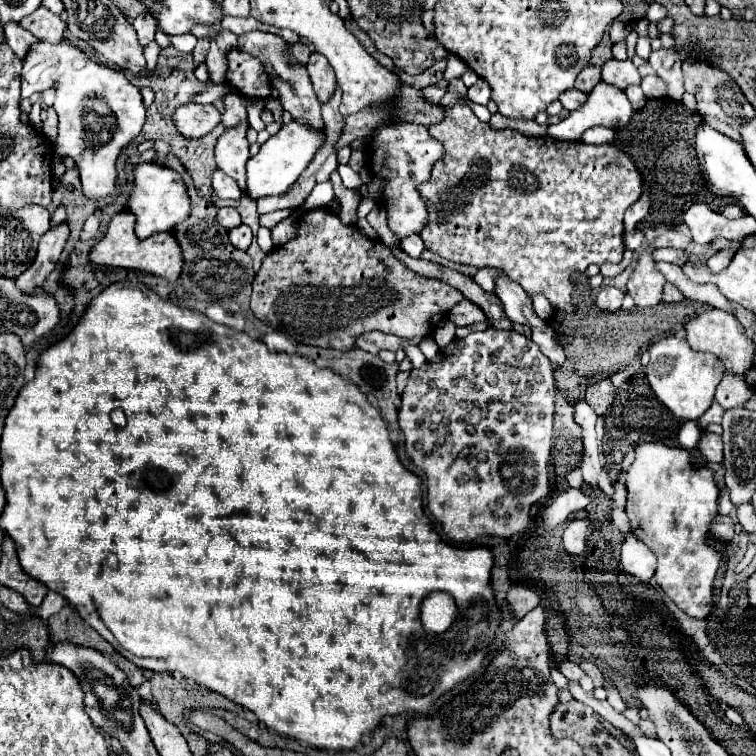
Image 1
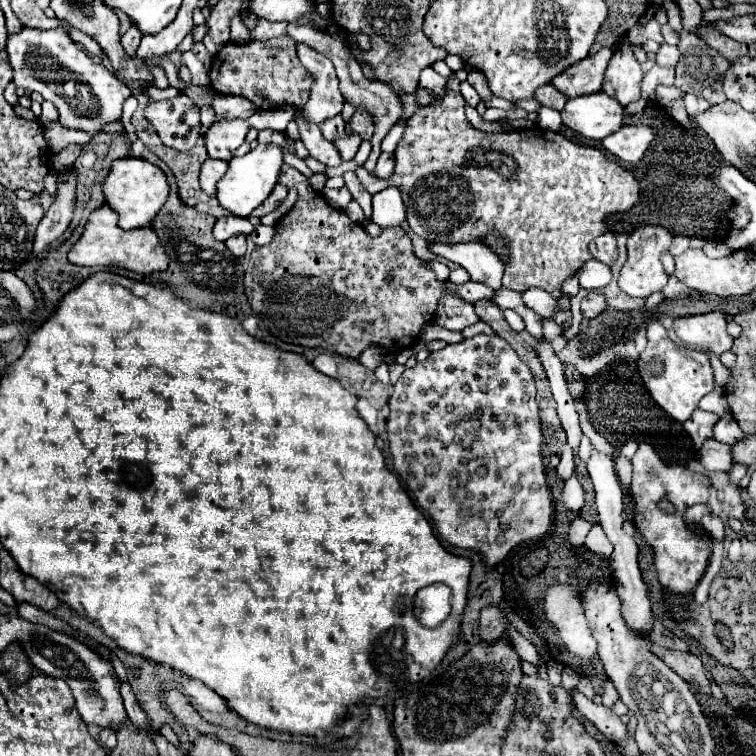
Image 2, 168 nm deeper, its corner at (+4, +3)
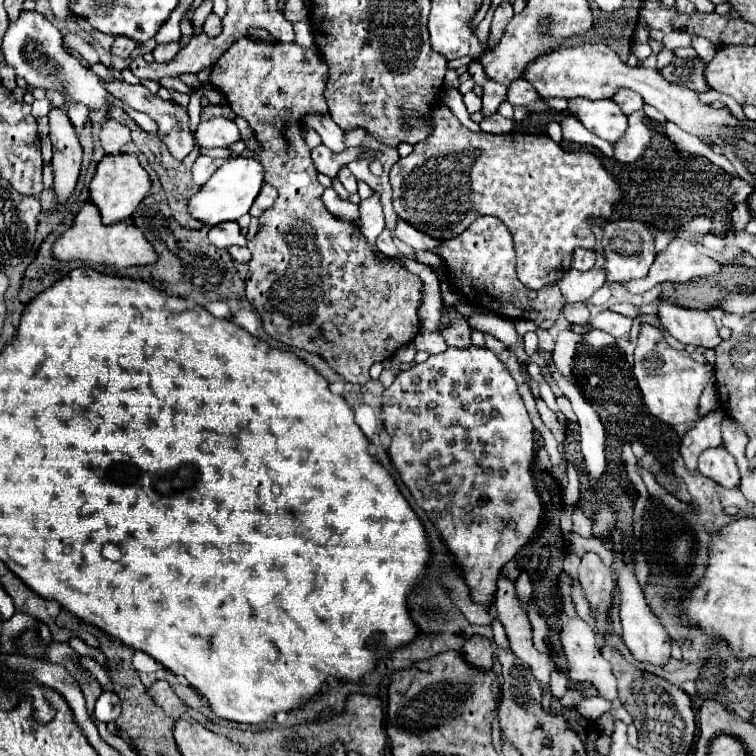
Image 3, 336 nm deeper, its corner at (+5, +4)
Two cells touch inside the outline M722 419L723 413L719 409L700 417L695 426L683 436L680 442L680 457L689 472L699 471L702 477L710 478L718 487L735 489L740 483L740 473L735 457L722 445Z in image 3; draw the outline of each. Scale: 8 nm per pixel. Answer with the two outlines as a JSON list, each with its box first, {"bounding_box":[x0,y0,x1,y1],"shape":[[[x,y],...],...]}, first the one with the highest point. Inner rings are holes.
[{"bounding_box":[680,410,722,472],"shape":[[[721,410],[712,411],[700,417],[695,426],[683,436],[680,442],[680,457],[689,472],[698,471],[698,458],[702,452],[722,445],[722,419]]]},{"bounding_box":[698,445,740,489],"shape":[[[723,445],[702,452],[698,458],[698,471],[723,489],[735,489],[740,483],[735,457]]]}]

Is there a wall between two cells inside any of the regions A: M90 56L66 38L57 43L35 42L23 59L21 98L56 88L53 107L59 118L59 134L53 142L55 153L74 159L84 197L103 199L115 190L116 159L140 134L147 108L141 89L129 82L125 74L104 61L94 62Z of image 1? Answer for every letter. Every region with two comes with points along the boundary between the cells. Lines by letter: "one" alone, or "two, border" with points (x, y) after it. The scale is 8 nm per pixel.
A: one

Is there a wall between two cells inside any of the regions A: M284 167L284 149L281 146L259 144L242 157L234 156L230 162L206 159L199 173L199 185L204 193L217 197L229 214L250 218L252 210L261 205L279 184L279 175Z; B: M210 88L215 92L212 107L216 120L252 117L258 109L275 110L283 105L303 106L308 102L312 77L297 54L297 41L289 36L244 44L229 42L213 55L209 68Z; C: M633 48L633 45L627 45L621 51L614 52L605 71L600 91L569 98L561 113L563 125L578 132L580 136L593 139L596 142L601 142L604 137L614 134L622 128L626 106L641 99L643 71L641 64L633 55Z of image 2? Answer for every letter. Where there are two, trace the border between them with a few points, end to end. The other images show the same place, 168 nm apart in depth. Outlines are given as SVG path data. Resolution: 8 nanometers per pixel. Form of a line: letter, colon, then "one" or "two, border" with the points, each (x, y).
A: two, border (228, 162), (227, 170), (217, 183), (215, 195)
B: two, border (215, 92), (244, 96), (257, 109)
C: two, border (601, 90), (607, 92), (625, 107)

